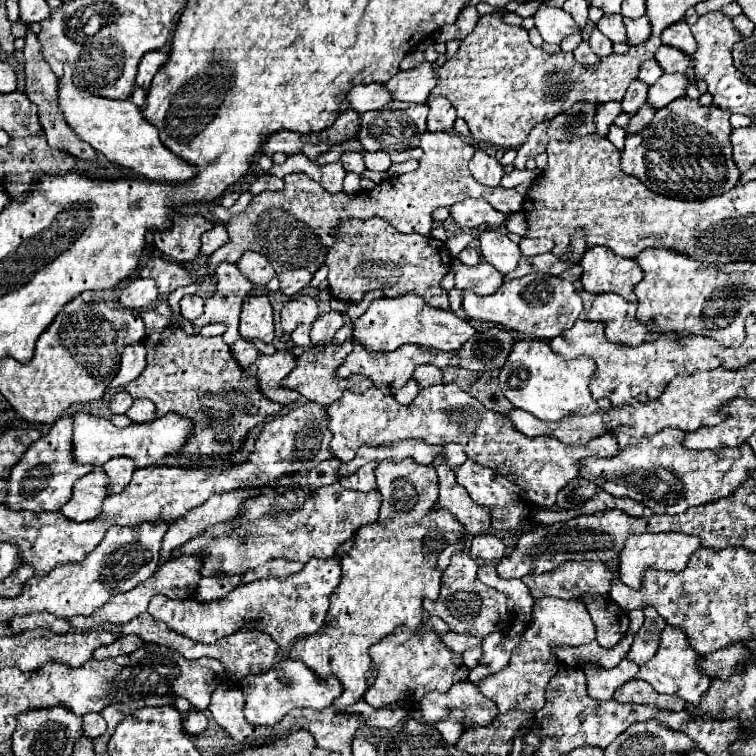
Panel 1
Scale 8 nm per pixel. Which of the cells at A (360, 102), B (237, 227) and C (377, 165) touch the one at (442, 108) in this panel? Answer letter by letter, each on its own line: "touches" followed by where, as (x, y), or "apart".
A: apart
B: touches (440, 131)
C: apart

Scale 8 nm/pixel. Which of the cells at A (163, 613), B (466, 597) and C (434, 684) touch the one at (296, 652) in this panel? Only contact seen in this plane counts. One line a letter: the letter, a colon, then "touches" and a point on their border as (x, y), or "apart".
A: touches (327, 609)
B: touches (433, 599)
C: touches (386, 636)

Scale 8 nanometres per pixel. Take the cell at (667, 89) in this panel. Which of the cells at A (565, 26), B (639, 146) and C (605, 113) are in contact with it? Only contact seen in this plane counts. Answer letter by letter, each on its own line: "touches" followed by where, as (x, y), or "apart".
A: apart
B: touches (671, 102)
C: apart

